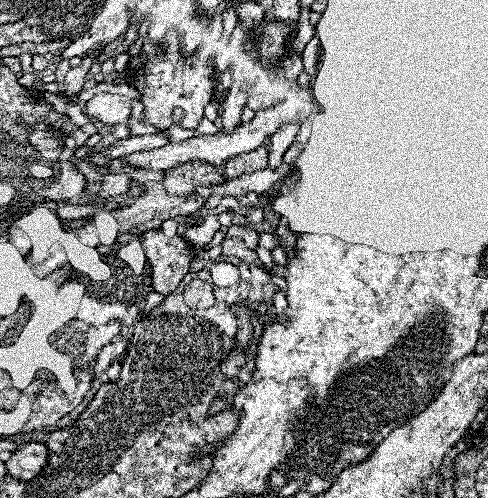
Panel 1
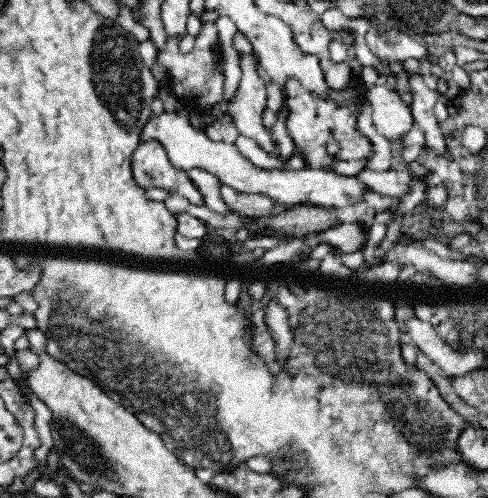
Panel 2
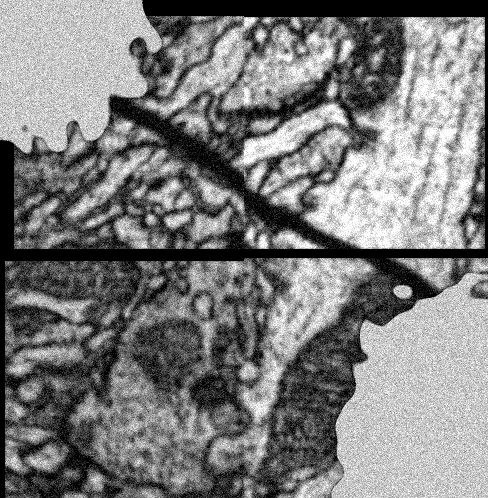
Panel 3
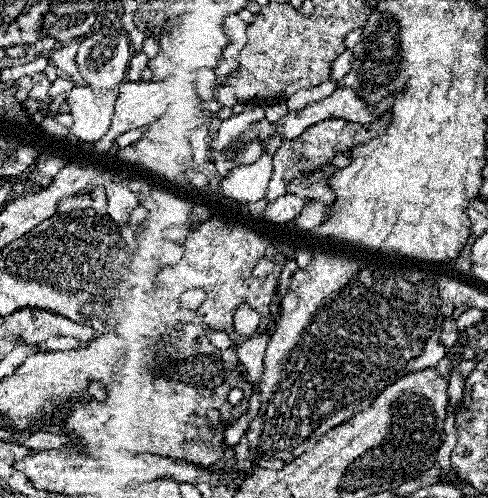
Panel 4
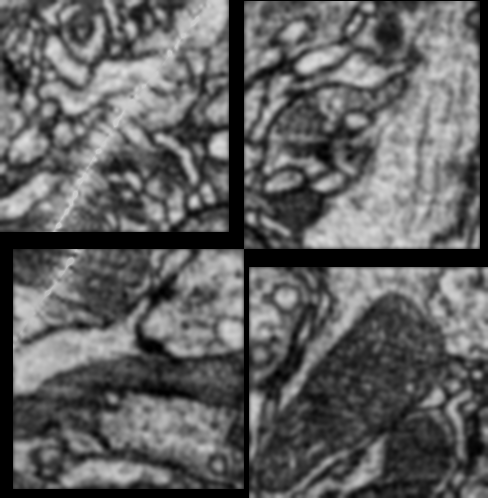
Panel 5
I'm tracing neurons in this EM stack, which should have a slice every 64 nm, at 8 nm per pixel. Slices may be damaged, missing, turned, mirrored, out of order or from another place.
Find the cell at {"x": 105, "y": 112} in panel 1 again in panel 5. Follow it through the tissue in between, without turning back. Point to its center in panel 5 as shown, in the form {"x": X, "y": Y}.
{"x": 55, "y": 50}

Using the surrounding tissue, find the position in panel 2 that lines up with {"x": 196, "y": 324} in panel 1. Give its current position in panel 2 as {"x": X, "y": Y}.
{"x": 324, "y": 302}

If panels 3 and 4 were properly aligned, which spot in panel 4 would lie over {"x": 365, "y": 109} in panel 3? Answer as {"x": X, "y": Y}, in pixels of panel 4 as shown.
{"x": 369, "y": 100}

